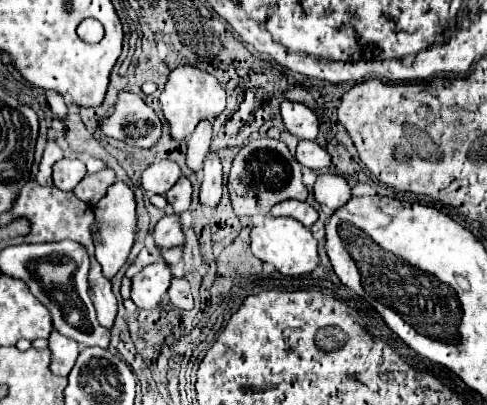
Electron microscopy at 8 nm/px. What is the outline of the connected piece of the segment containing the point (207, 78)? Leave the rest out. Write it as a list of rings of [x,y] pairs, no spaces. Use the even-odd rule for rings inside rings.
[[[183,65],[171,71],[169,81],[161,93],[161,109],[169,123],[171,137],[175,141],[181,141],[181,139],[187,139],[201,121],[215,121],[223,113],[225,89],[213,75],[191,65]]]

